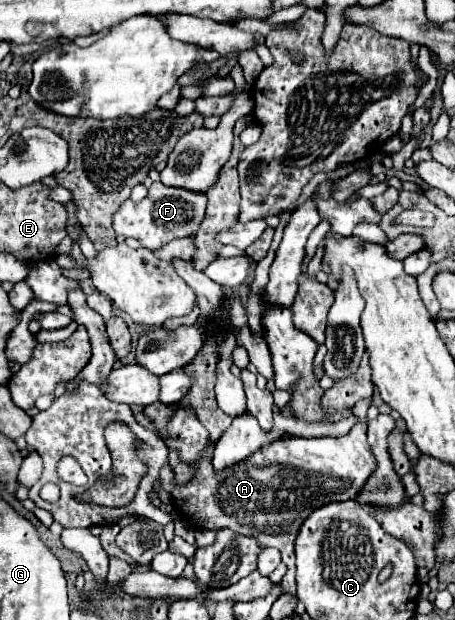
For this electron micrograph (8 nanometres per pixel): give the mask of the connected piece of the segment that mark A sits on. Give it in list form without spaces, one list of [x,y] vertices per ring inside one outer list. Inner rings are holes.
[[[372,398],[360,400],[354,404],[354,416],[358,416],[362,422],[356,424],[346,436],[310,438],[310,440],[308,438],[282,438],[282,440],[276,440],[276,442],[256,450],[248,460],[226,466],[224,470],[214,470],[214,466],[212,466],[214,446],[210,444],[210,434],[198,422],[196,412],[192,408],[178,404],[170,416],[170,422],[166,424],[166,432],[160,432],[158,428],[154,428],[152,420],[142,410],[136,412],[136,420],[140,426],[154,432],[168,446],[168,450],[176,450],[180,462],[184,462],[196,470],[196,476],[190,482],[176,484],[174,482],[174,468],[168,464],[168,460],[160,468],[162,486],[166,492],[172,494],[172,504],[176,508],[176,514],[184,522],[188,522],[194,528],[204,528],[204,530],[214,530],[214,532],[228,528],[234,534],[252,536],[252,538],[256,538],[256,542],[262,548],[278,548],[282,554],[282,562],[288,566],[288,572],[296,572],[294,540],[300,532],[302,522],[310,516],[312,510],[316,510],[320,506],[354,498],[362,490],[366,476],[370,476],[370,472],[374,472],[374,456],[366,444],[366,422],[364,422],[366,410],[370,408],[370,404],[372,404]]]

